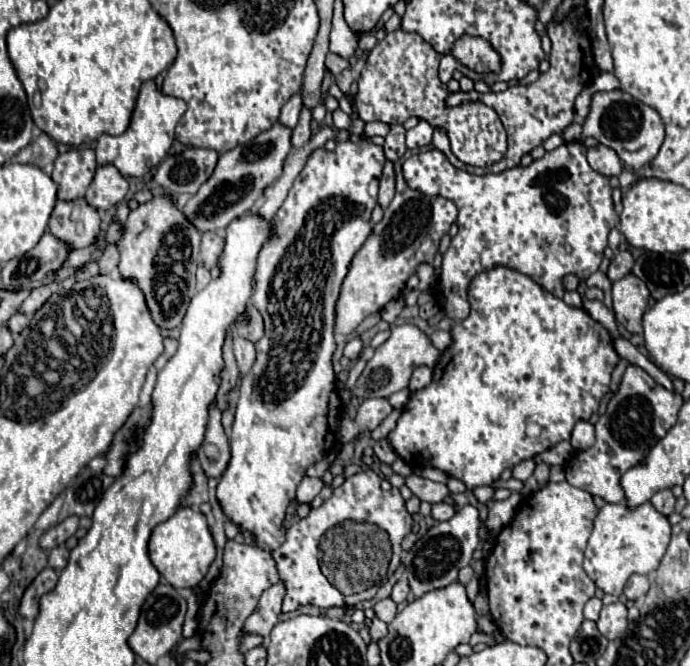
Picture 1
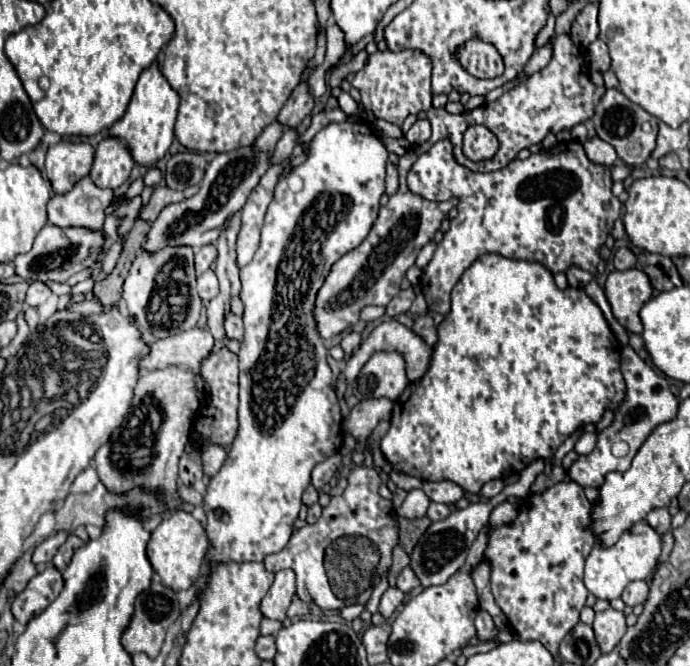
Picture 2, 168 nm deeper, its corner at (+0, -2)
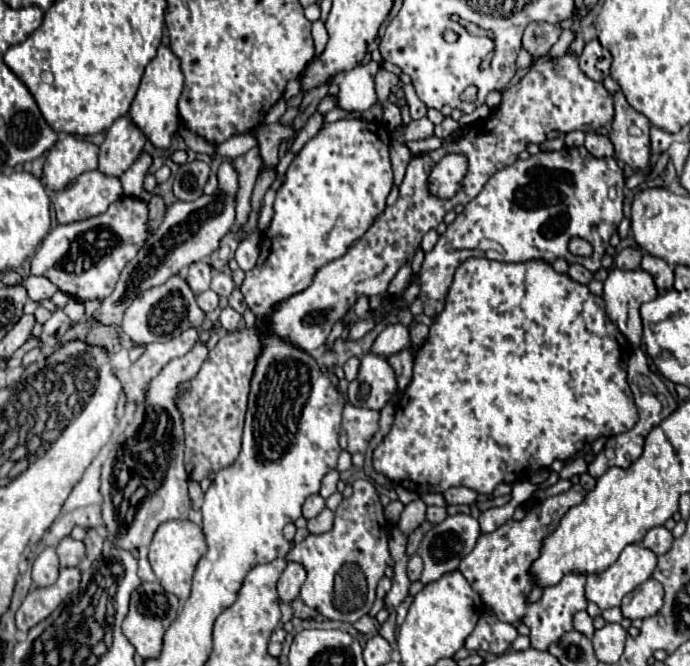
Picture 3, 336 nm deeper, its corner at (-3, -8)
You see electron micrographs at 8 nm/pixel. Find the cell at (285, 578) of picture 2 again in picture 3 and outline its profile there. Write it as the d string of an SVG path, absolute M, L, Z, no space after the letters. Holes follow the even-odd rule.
M288 562L288 566L284 568L280 580L278 580L278 594L280 594L280 602L292 602L294 598L298 598L300 586L306 580L306 570L302 568L302 564L298 562Z

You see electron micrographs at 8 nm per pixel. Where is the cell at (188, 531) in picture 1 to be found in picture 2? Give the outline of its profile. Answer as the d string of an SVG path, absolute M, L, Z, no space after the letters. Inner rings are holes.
M175 510L151 534L151 540L147 542L147 558L153 566L153 570L161 576L163 584L167 584L167 588L179 592L179 590L191 588L195 584L195 580L199 578L207 548L209 548L209 540L207 540L207 534L205 534L205 528L201 526L201 522L197 522L185 510Z

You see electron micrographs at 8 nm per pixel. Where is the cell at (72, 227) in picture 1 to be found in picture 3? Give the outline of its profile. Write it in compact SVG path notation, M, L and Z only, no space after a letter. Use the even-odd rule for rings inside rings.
M100 170L84 172L74 180L72 186L56 192L56 220L60 224L66 224L104 214L106 208L120 196L120 178L106 176Z

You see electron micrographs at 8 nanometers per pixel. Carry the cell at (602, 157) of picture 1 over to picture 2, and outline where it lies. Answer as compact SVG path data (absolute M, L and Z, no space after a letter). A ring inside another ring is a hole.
M599 136L587 140L583 146L585 146L585 154L587 154L587 158L589 158L591 162L595 162L595 164L601 164L601 166L611 168L613 162L617 160L617 152L615 152L615 148L611 148L611 144L599 140Z

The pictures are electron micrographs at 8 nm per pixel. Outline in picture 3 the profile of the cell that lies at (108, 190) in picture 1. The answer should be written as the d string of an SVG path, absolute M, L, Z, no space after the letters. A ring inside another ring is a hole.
M130 116L118 118L118 120L108 128L106 140L104 140L102 146L100 146L100 166L98 166L98 168L100 168L104 174L122 176L122 174L132 166L132 162L138 158L138 154L142 152L144 144L146 144L146 136L144 136L144 132L132 122L132 118L130 118Z

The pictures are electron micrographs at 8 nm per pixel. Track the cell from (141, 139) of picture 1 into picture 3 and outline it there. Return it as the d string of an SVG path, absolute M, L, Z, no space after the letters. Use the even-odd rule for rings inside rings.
M164 44L158 46L158 54L150 60L146 66L146 72L142 76L140 90L132 102L130 108L130 118L134 118L134 124L146 134L146 138L160 150L170 148L170 138L176 132L180 118L178 118L178 98L182 94L182 70L180 70L180 60L178 56Z

